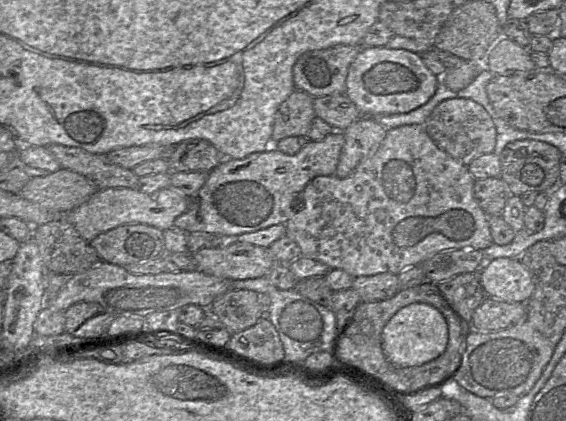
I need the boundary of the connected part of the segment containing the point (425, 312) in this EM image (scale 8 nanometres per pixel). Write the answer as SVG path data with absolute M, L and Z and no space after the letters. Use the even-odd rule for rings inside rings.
M412 303L397 311L382 331L382 349L393 365L408 368L438 358L446 349L448 325L442 313L426 303Z

